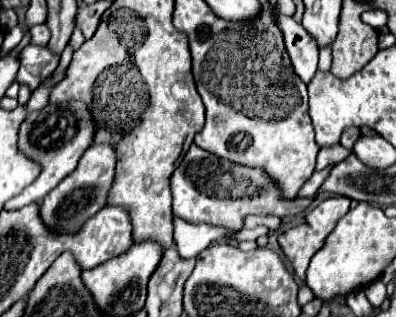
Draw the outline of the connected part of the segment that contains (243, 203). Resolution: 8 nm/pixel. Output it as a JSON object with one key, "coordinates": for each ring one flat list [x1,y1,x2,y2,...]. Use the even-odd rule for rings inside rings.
{"coordinates":[[190,145,180,165,172,173,172,209,176,217,188,223,222,225,230,229,242,229,244,215,294,215,310,205,310,199,282,201,276,185,258,169,246,169,226,159,218,159,212,153,202,151,198,145]]}

